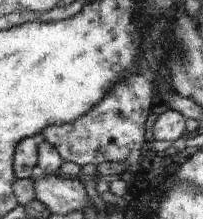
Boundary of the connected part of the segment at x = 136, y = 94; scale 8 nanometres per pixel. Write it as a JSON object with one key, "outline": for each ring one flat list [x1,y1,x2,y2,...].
{"outline":[[130,74,128,78,112,84,102,100,98,100,94,108,90,108,78,120,42,128,43,139,56,149,63,163,73,162,79,167,116,163,126,166,124,173,136,173,140,148,145,142,144,128,151,103,151,83,139,74]]}

